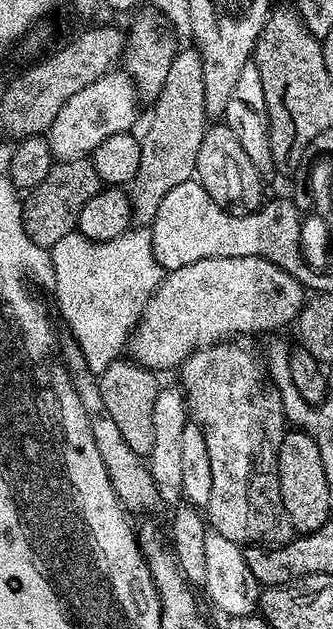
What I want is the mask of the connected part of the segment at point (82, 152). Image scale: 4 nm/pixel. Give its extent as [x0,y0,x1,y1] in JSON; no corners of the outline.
[45,72,141,162]

